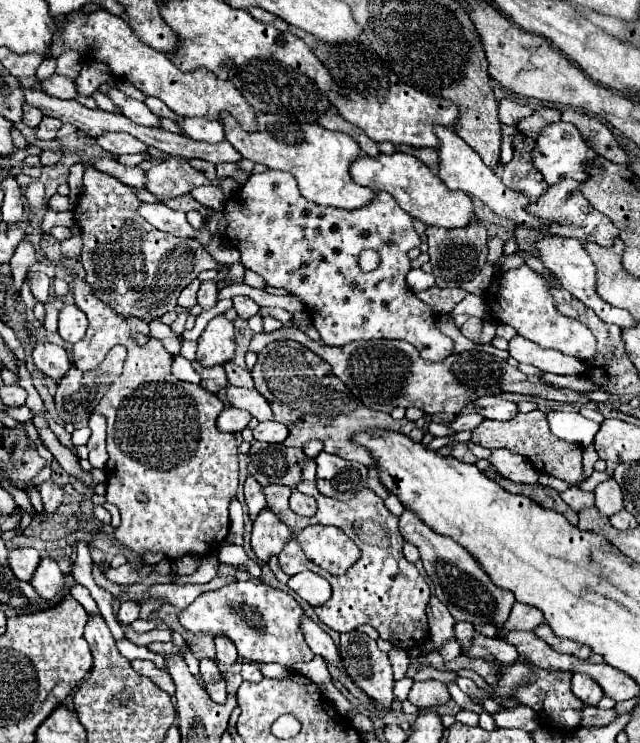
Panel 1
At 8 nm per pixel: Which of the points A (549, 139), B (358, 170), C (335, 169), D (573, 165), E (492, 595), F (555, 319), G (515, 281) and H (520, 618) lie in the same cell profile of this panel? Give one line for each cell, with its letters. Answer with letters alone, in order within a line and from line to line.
A D
B
C
E
F G
H

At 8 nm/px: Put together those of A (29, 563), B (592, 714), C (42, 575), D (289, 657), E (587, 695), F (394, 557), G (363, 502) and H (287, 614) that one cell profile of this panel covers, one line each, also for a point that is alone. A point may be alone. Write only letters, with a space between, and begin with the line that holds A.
A
B
C
D H
E
F G

